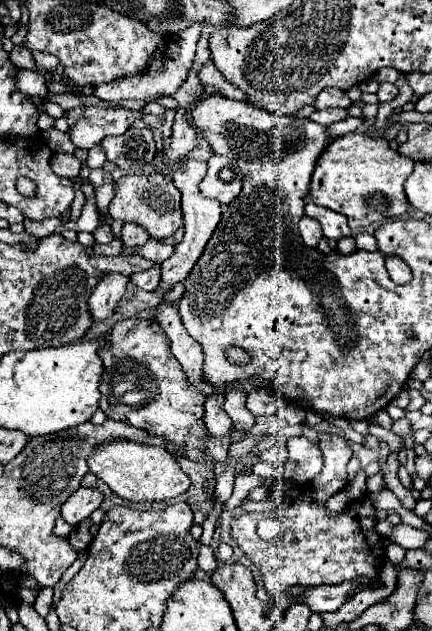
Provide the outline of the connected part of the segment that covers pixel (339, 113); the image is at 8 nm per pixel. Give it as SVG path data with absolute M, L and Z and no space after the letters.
M334 107L334 109L324 109L324 111L314 111L308 119L314 121L314 123L320 123L324 127L328 127L330 123L336 123L336 121L342 121L348 117L348 109L340 109L340 107Z

